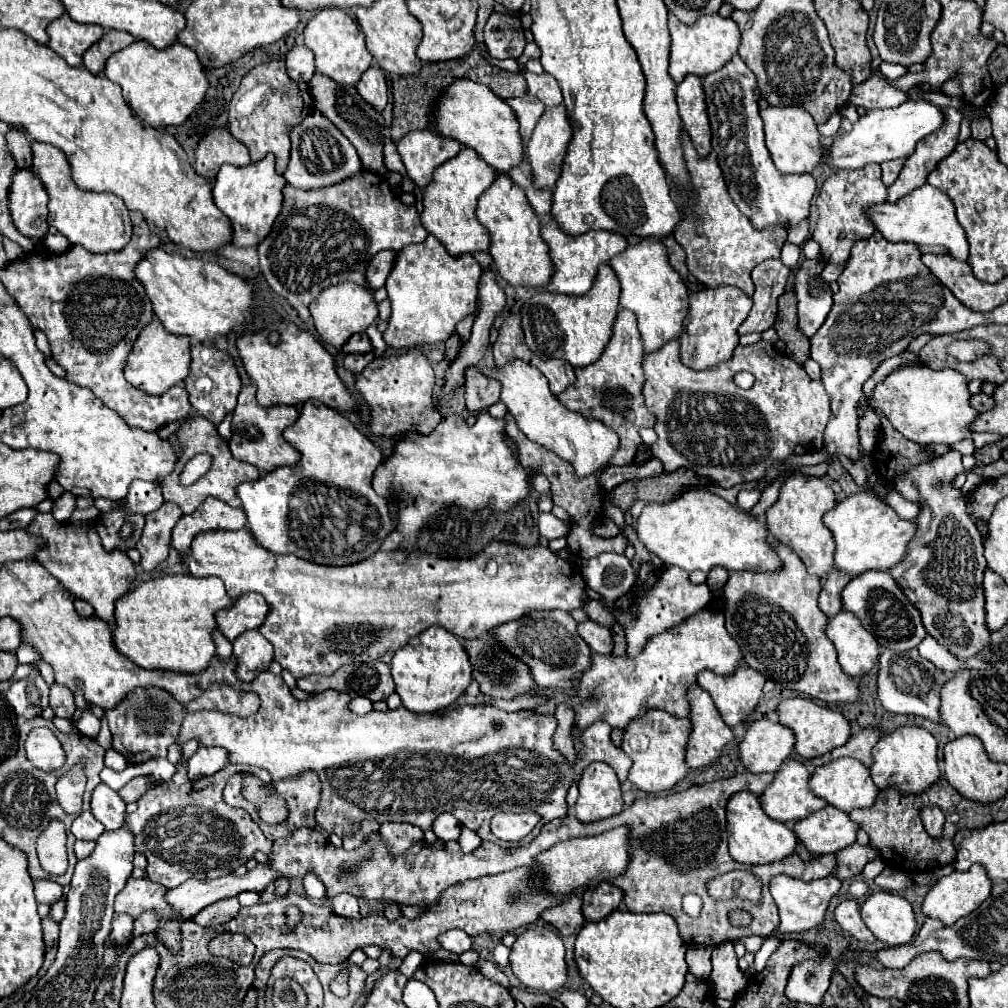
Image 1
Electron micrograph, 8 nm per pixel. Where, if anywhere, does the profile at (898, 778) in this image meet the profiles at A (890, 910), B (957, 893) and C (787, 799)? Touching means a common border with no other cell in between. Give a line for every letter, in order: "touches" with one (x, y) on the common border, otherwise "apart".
A: apart
B: apart
C: apart

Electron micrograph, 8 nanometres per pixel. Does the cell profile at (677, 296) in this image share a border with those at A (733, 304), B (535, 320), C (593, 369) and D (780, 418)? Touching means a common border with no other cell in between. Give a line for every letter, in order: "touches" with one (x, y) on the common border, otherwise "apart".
A: touches (686, 315)
B: touches (618, 283)
C: touches (637, 325)
D: touches (660, 346)

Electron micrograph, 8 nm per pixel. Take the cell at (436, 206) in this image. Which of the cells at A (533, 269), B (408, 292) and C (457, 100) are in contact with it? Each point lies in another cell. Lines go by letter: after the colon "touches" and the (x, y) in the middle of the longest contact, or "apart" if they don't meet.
A: touches (476, 214)
B: touches (446, 248)
C: touches (479, 157)

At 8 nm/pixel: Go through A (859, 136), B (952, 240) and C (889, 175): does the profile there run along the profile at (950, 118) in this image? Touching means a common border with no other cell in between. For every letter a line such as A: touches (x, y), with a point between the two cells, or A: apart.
A: touches (927, 135)
B: touches (906, 194)
C: touches (898, 174)

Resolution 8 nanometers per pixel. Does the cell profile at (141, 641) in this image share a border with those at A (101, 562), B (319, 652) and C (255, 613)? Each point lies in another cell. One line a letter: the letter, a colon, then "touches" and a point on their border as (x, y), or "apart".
A: touches (114, 604)
B: touches (218, 577)
C: touches (218, 612)

